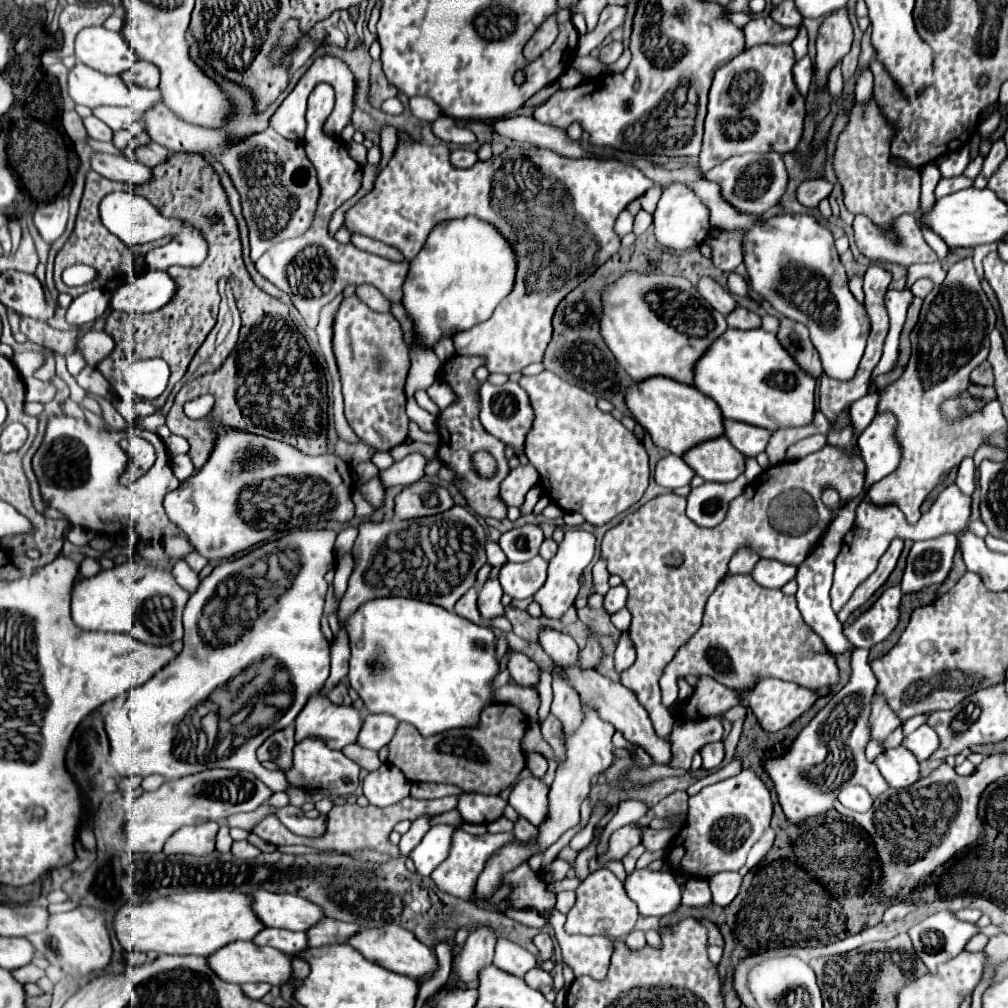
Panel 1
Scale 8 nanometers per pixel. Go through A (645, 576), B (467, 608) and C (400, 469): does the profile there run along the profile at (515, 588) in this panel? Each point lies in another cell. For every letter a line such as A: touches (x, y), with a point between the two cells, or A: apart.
A: apart
B: apart
C: apart

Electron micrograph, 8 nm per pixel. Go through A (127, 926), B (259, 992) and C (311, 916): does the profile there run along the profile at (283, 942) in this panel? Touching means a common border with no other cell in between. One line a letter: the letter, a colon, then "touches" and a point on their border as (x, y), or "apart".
A: touches (258, 933)
B: apart
C: touches (285, 928)

